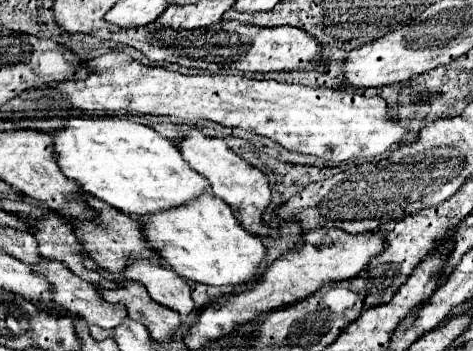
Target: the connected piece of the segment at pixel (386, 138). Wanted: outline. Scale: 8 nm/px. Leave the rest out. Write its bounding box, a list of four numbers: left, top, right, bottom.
[52,51,408,161]

